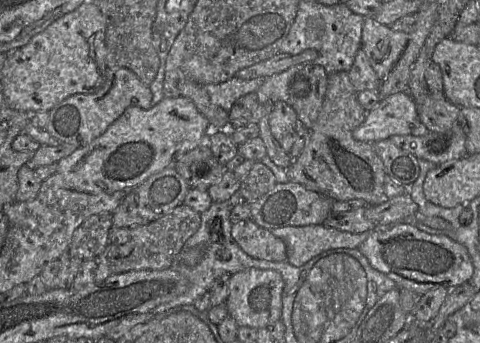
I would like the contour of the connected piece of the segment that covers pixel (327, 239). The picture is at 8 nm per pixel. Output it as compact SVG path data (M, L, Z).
M324 224L286 226L272 229L272 232L286 244L286 261L296 267L303 266L315 256L330 249L359 249L371 233L356 234Z

